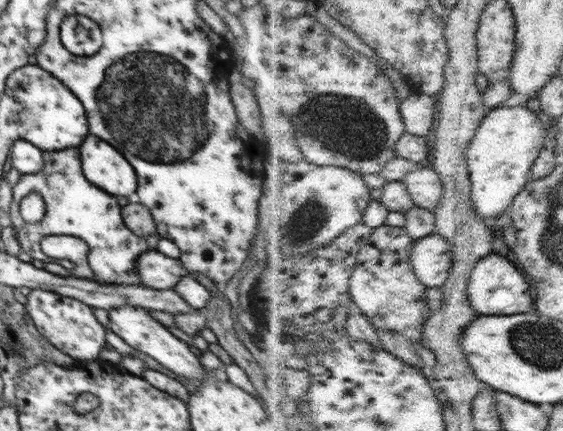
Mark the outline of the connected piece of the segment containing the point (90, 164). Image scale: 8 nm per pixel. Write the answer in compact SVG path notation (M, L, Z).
M89 135L79 149L84 176L93 185L113 196L129 197L136 192L138 179L135 169L115 147Z

